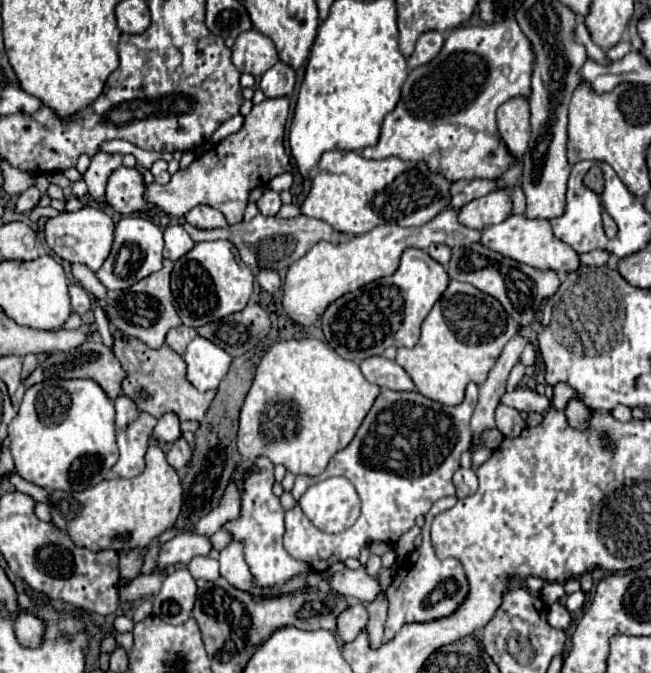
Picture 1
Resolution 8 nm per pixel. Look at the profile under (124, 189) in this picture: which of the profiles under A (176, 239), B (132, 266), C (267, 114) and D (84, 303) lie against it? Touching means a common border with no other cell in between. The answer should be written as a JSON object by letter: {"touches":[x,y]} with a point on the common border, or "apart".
{"A":"apart","B":{"touches":[133,214]},"C":{"touches":[146,199]},"D":"apart"}

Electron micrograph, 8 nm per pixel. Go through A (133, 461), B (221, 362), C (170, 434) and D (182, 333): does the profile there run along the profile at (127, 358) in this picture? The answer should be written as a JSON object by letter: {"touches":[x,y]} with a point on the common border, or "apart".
{"A":{"touches":[150,414]},"B":{"touches":[190,381]},"C":{"touches":[171,411]},"D":{"touches":[173,349]}}

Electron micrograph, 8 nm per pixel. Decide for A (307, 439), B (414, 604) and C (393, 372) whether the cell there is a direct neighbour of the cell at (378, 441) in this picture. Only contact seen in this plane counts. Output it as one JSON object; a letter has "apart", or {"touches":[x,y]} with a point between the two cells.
{"A":{"touches":[345,446]},"B":{"touches":[437,500]},"C":{"touches":[397,391]}}

